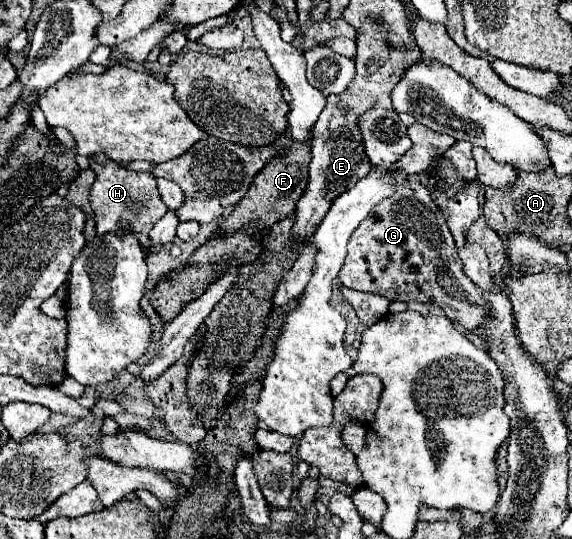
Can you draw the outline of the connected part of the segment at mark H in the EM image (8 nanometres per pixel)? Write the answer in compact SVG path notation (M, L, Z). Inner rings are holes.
M90 160L90 168L96 172L96 180L92 184L88 200L90 200L92 212L94 212L98 236L104 236L110 232L120 234L122 232L120 220L124 220L128 224L128 228L132 230L132 234L136 236L136 240L142 244L142 248L148 250L152 246L150 230L168 212L168 206L164 204L164 200L160 198L160 192L156 188L156 178L150 172L130 170L114 160L108 160L104 164Z

